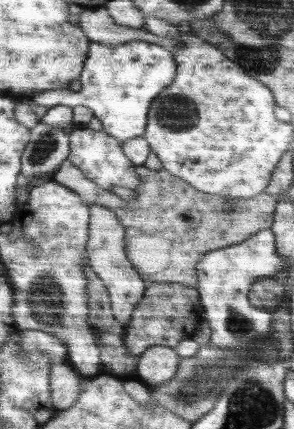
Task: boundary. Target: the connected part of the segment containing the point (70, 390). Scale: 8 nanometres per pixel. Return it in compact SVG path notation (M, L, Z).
M68 361L53 364L49 375L51 403L57 409L69 409L83 393L80 383L84 377Z

